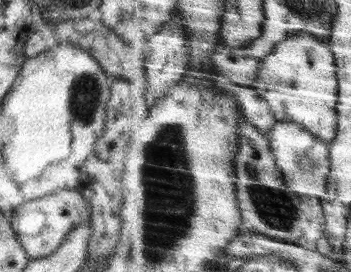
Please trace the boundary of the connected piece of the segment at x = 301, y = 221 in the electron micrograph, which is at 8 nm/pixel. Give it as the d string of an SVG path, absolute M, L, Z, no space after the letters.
M236 99L236 105L240 107L240 151L238 151L237 157L237 187L238 187L238 199L241 202L241 209L243 213L244 223L248 229L252 231L260 231L260 233L266 233L270 237L276 237L276 239L286 239L286 241L292 241L292 243L298 243L298 245L304 246L312 251L318 251L318 241L322 238L326 238L328 235L325 206L319 197L302 196L300 193L296 193L282 173L277 163L277 157L273 152L273 146L271 140L261 132L261 129L252 124L248 120L248 116L245 114L244 108L238 99Z

